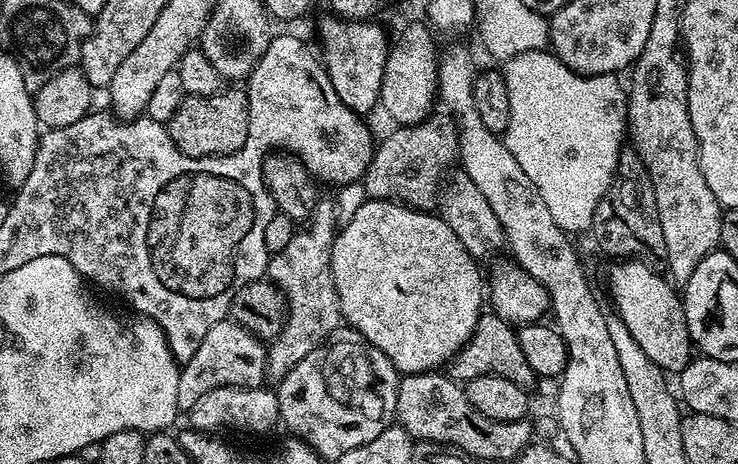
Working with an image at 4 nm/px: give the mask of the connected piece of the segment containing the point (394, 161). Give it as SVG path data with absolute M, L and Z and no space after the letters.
M432 114L420 124L397 127L394 131L396 132L390 133L381 144L379 141L378 147L373 151L372 161L362 177L363 195L370 200L395 200L421 210L435 209L442 189L440 179L451 164L457 163L460 154L460 135L455 119L448 114L444 114L444 117Z

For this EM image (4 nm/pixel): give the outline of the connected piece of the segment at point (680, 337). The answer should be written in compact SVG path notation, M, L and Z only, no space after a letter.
M636 258L612 262L608 268L608 292L612 295L613 306L617 308L613 309L630 334L634 334L634 340L646 358L663 368L665 373L679 374L694 359L692 335L686 326L683 299L677 289L656 271L653 265Z

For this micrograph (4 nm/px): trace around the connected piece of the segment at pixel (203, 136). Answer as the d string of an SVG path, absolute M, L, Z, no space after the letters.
M228 86L209 96L185 95L176 113L169 118L166 127L173 148L187 156L228 156L231 152L239 152L246 142L248 133L248 93L243 87Z

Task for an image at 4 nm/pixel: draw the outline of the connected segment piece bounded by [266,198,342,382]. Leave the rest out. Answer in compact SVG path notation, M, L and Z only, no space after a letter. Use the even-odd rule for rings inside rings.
M324 198L317 199L312 219L305 230L297 231L294 238L281 252L273 252L266 273L284 294L286 315L282 330L276 339L267 345L268 370L267 379L273 382L283 380L285 374L306 354L310 354L325 343L341 327L340 295L334 286L332 273L332 244L338 235L336 208ZM309 227L309 228L308 228ZM337 327L337 328L336 328ZM336 328L336 329L335 329Z

